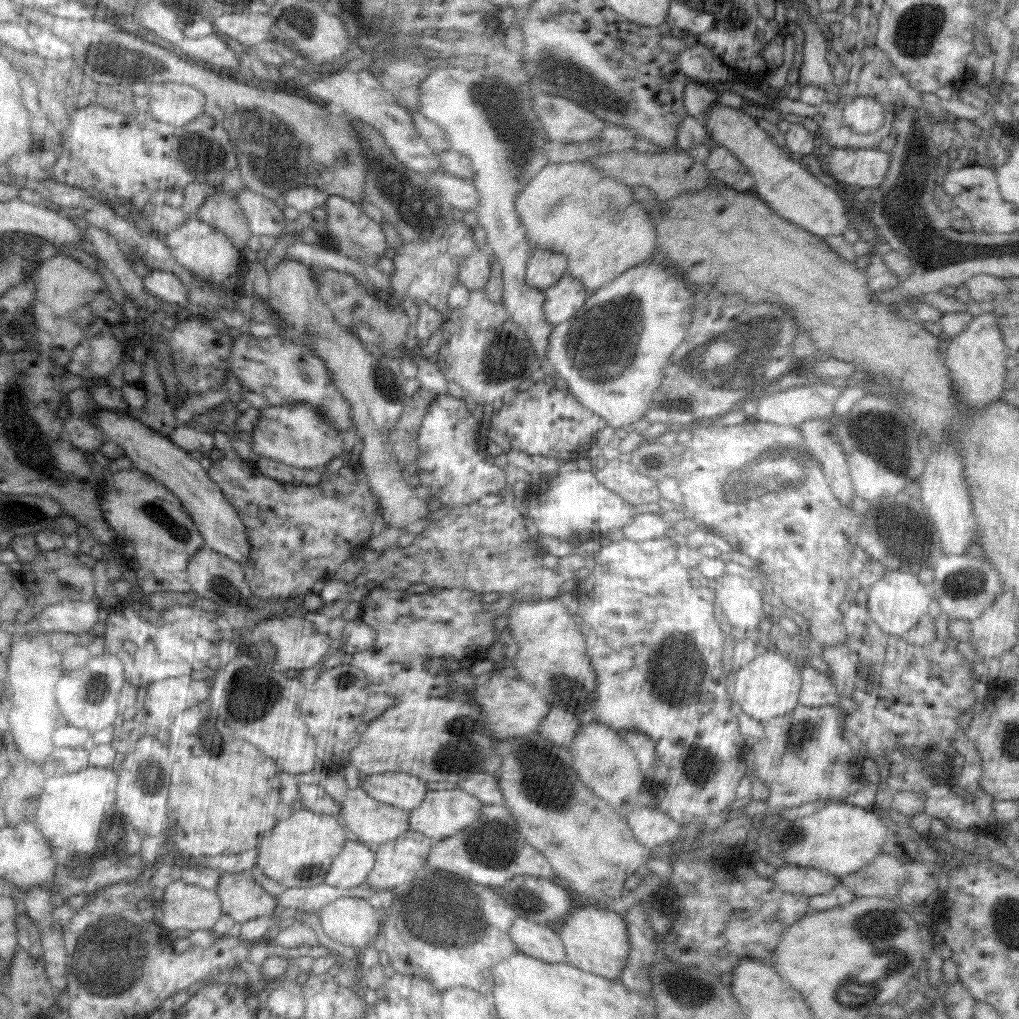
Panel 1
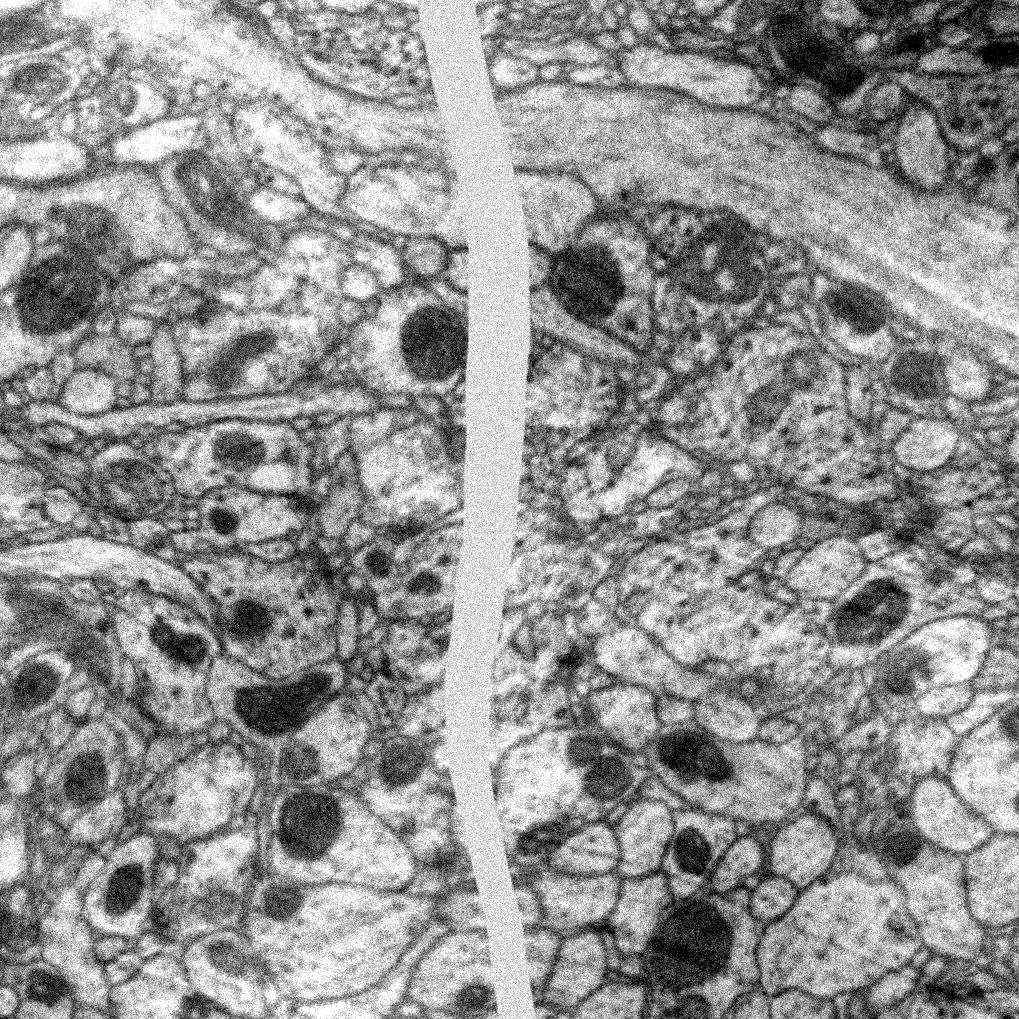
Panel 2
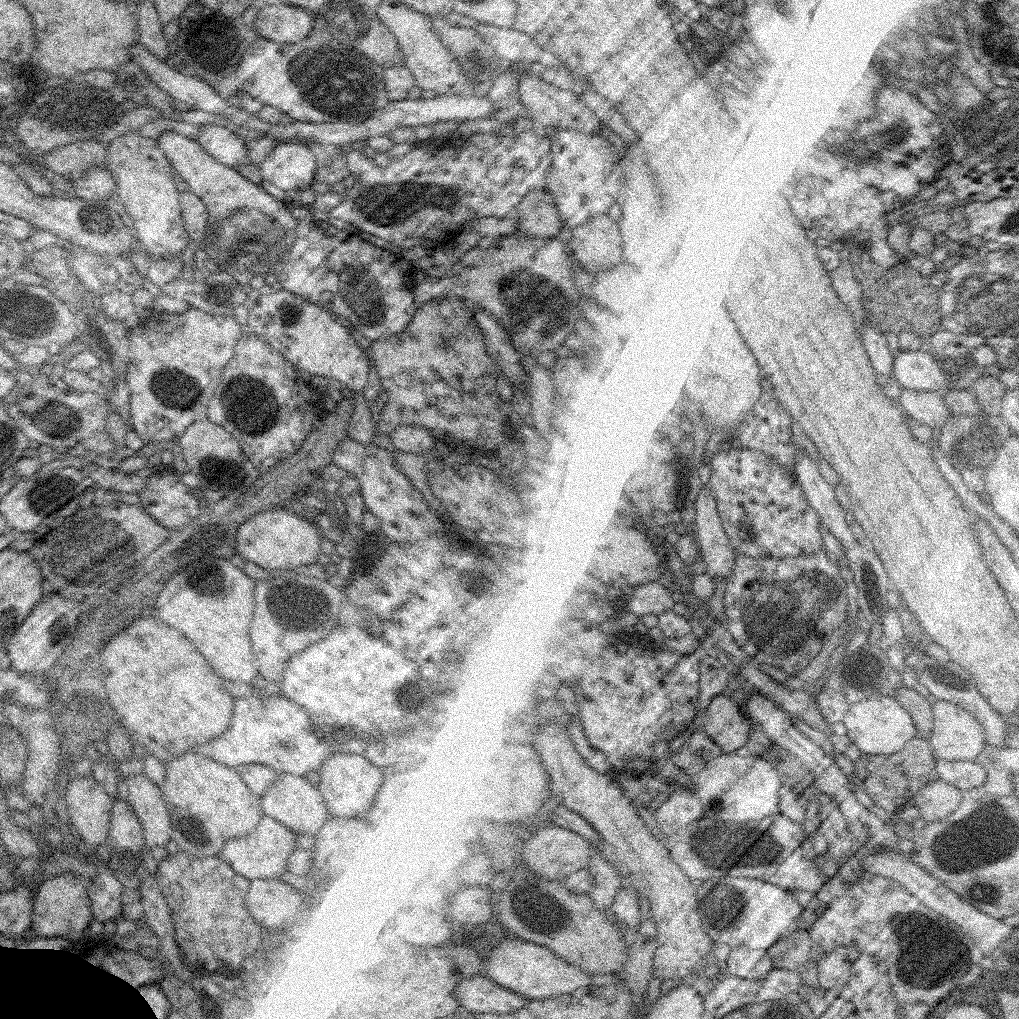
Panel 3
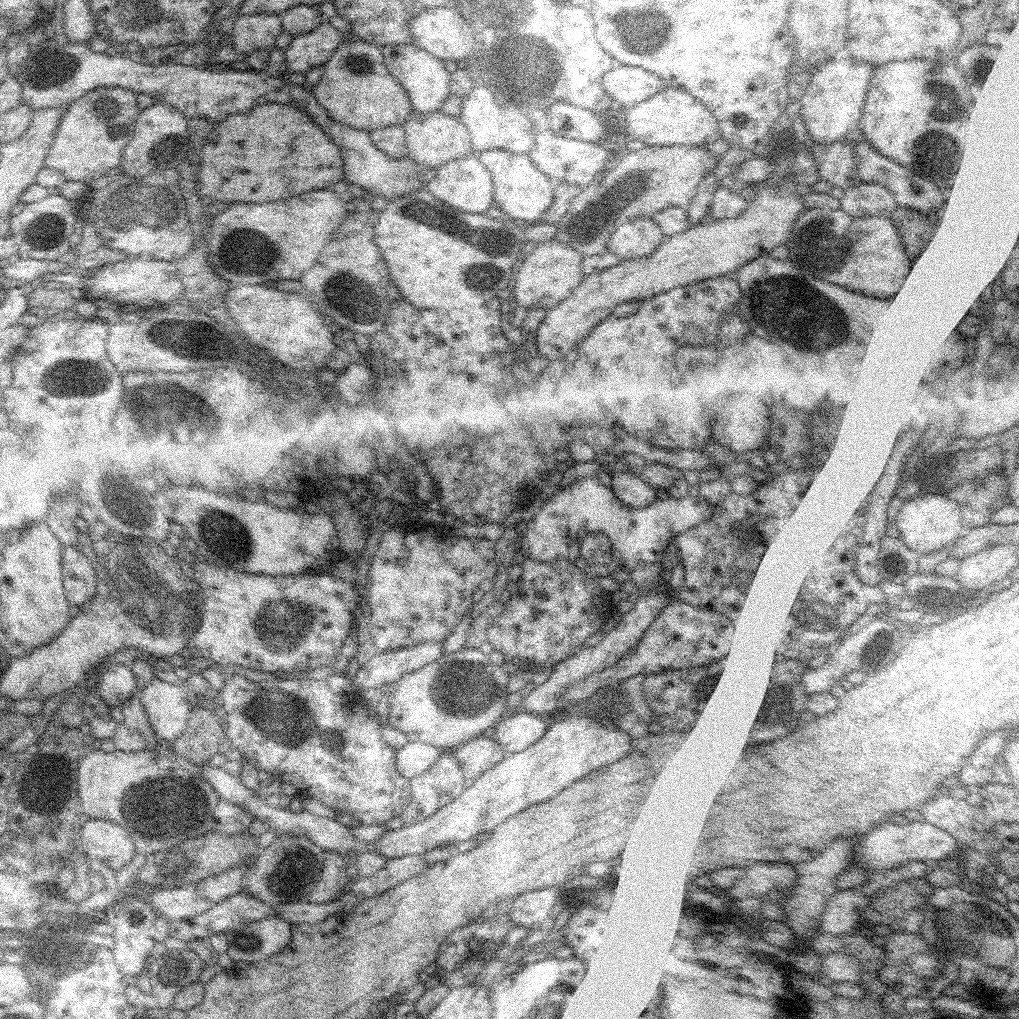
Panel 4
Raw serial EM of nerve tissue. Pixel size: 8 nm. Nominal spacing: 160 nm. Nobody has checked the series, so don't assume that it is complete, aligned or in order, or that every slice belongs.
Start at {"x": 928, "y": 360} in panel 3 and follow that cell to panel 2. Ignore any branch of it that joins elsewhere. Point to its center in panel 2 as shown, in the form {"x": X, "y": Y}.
{"x": 716, "y": 81}

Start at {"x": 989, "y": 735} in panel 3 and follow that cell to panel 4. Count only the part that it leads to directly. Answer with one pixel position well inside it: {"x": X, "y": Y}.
{"x": 931, "y": 592}

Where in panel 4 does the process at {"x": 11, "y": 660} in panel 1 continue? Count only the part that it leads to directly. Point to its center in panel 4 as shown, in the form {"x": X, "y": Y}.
{"x": 15, "y": 172}

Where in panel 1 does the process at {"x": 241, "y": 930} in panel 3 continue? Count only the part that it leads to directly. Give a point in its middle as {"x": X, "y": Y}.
{"x": 297, "y": 935}

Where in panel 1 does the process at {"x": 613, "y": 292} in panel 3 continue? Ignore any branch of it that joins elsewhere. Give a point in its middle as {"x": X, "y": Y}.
{"x": 563, "y": 300}

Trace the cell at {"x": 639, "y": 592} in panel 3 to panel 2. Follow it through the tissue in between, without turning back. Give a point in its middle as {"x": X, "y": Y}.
{"x": 666, "y": 495}

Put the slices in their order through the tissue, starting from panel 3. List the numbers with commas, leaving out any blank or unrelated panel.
3, 4, 2, 1

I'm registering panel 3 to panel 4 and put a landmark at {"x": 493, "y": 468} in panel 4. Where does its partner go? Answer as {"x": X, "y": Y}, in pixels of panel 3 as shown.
{"x": 483, "y": 523}

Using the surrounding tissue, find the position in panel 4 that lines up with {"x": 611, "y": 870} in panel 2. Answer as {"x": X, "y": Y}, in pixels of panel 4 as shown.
{"x": 465, "y": 160}

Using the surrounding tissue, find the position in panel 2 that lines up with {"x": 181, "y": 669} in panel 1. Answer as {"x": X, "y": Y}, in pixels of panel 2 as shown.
{"x": 216, "y": 826}

